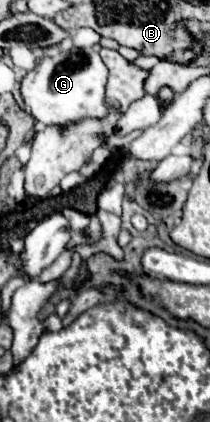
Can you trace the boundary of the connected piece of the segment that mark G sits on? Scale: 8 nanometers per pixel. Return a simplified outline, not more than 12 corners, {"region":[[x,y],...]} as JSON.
{"region":[[96,50],[44,58],[22,96],[44,126],[106,118]]}

